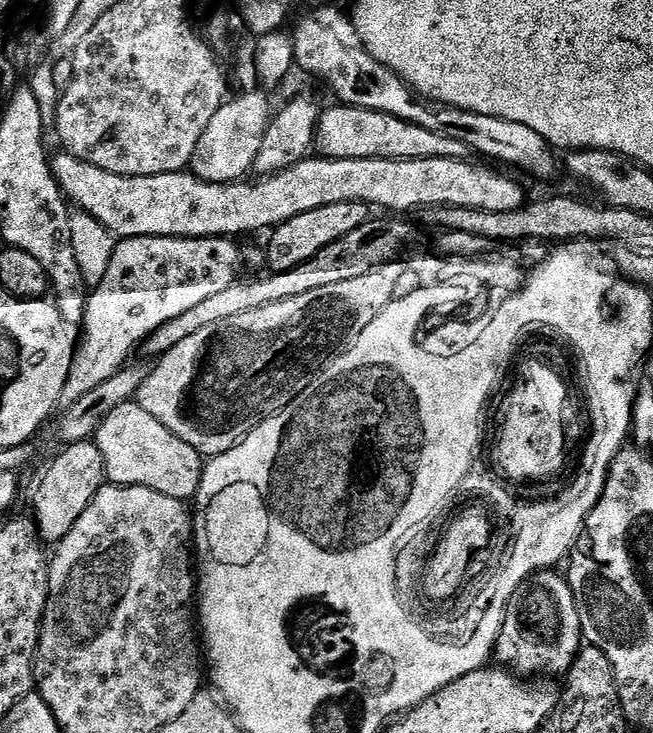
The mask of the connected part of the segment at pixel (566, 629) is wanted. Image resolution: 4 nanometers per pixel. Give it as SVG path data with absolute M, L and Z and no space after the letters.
M537 570L530 579L524 581L505 610L504 624L501 626L500 636L496 640L495 659L500 659L497 661L503 667L524 678L532 678L537 674L556 674L552 672L567 673L582 647L580 610L576 607L572 587L568 585L567 579L561 573L559 576L554 571Z

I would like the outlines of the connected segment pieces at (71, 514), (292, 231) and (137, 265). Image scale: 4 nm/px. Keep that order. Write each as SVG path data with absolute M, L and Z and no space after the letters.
M95 442L69 444L62 451L65 452L60 452L53 458L52 465L45 470L44 477L41 478L40 485L36 488L34 521L41 539L46 542L50 542L50 540L58 542L62 538L66 538L66 534L70 534L70 530L74 530L74 522L78 522L78 518L82 518L86 506L90 506L90 502L98 494L98 490L106 483L102 454Z
M350 201L338 202L330 205L321 203L306 214L298 214L284 224L271 229L268 240L268 264L272 272L285 272L298 262L306 262L306 258L314 258L318 250L339 245L344 235L357 230L370 219L370 208L365 203L352 203Z
M134 236L124 238L115 245L113 256L105 276L91 289L85 306L82 323L84 337L79 337L72 353L70 374L66 378L66 386L62 397L65 405L72 405L90 390L106 382L112 375L129 363L128 355L135 350L136 344L143 345L158 326L170 322L170 318L178 318L178 314L186 314L198 302L206 302L206 298L219 294L237 279L236 267L240 264L240 252L236 249L237 241L232 238L178 238L177 236Z

